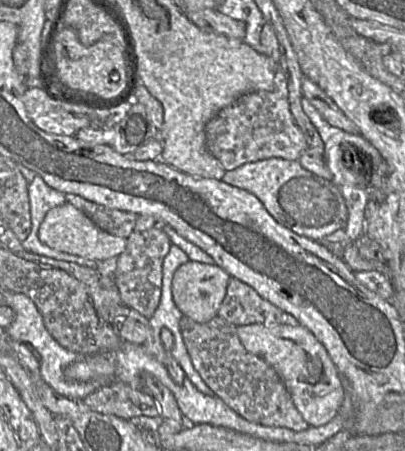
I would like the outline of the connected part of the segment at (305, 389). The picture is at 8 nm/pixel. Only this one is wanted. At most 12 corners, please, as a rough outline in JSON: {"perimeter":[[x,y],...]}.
{"perimeter":[[299,324],[237,327],[310,426],[345,390],[326,348]]}

